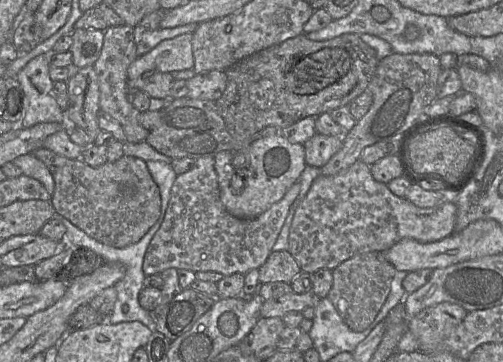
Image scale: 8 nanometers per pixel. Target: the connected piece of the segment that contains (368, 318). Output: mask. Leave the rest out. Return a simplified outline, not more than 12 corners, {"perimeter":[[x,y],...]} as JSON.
{"perimeter":[[383,252],[332,270],[328,299],[351,330],[374,322],[396,268]]}

